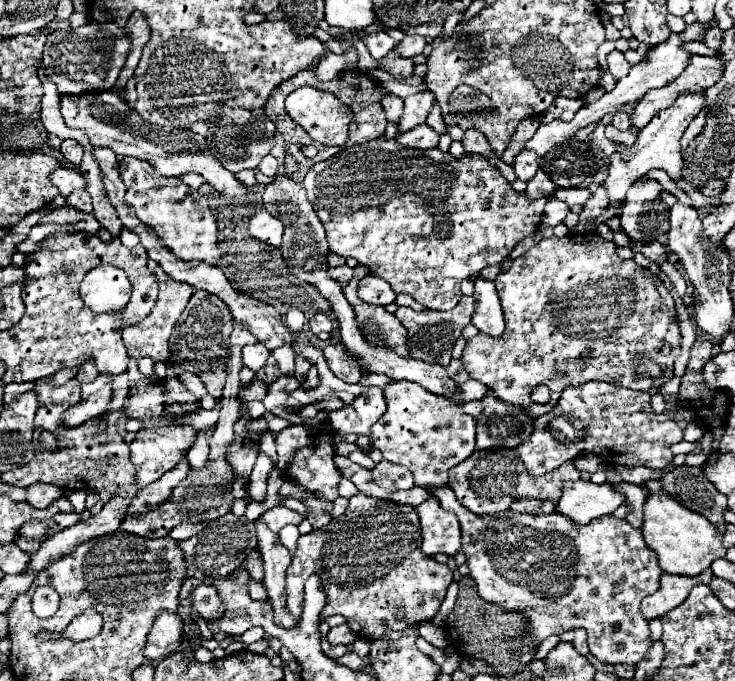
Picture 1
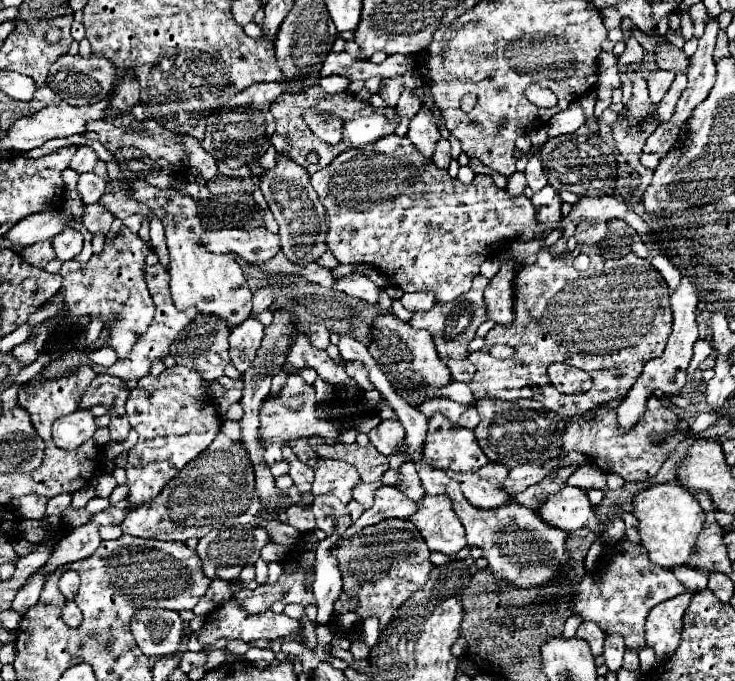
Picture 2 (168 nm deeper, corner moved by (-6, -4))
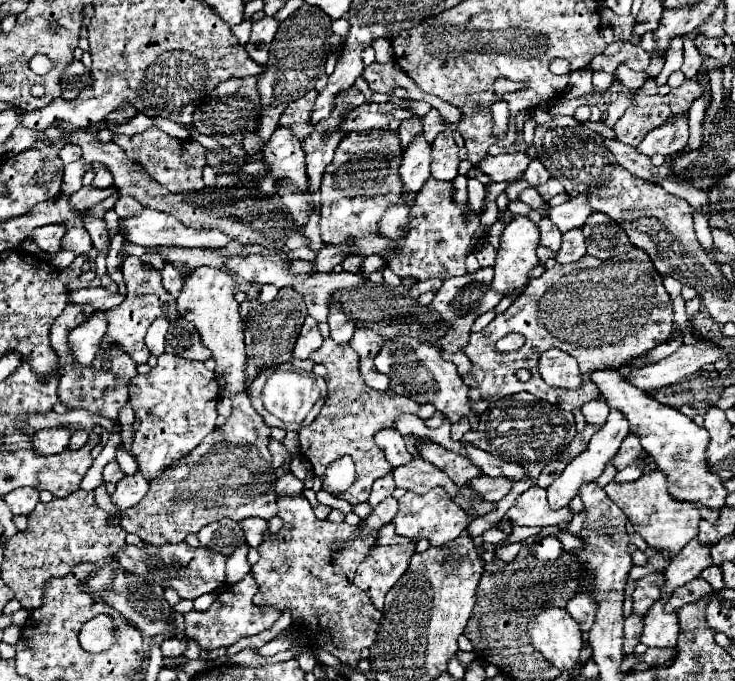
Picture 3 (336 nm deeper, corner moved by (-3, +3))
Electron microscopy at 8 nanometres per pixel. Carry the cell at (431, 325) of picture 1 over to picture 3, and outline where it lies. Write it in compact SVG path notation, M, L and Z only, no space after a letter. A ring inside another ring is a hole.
M485 267L485 269L479 269L475 273L465 273L461 277L451 277L447 281L443 281L443 287L437 291L433 303L429 305L429 309L441 319L439 323L445 327L443 337L437 339L437 347L441 351L447 351L447 353L463 351L469 343L469 335L471 335L469 329L471 329L473 321L479 315L483 315L485 311L493 309L503 299L501 293L495 293L491 289L491 277L493 277L493 269Z

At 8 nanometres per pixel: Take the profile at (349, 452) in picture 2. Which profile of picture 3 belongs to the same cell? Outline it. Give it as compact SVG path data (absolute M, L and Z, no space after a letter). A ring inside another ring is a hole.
M325 339L323 345L315 353L311 353L309 359L313 363L321 363L327 367L327 375L325 375L327 399L325 399L317 419L311 425L301 427L301 431L299 431L301 455L311 463L313 471L319 477L323 477L323 469L327 467L327 463L331 459L351 455L357 465L357 479L341 499L349 501L351 505L363 503L369 497L373 481L393 471L387 465L387 459L383 457L383 451L373 445L375 431L383 429L383 427L393 427L393 419L401 413L415 413L421 419L431 419L437 409L433 405L415 403L393 391L377 391L377 389L367 387L357 369L359 357L355 357L355 353L349 345L335 345L335 341Z

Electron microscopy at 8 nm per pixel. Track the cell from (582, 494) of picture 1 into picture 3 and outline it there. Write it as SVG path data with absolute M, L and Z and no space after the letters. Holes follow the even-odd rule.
M533 485L507 511L507 519L511 523L515 523L515 525L545 527L545 525L561 525L565 521L571 521L573 519L573 511L571 511L571 507L551 509L551 505L547 503L545 489Z

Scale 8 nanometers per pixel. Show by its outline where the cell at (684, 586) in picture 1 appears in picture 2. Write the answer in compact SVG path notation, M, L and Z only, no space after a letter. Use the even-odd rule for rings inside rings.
M686 592L650 610L646 620L646 646L654 650L658 662L668 660L676 652L680 644L682 616L690 604L690 598L692 592Z

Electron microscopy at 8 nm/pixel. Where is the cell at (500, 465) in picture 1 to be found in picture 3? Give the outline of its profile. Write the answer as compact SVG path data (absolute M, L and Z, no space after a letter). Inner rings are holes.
M421 439L423 441L423 453L421 457L429 463L433 463L435 467L439 467L441 471L445 471L455 485L461 485L461 487L469 487L471 479L479 477L483 471L479 471L475 465L471 465L463 455L459 453L453 453L437 443L431 443L429 439Z

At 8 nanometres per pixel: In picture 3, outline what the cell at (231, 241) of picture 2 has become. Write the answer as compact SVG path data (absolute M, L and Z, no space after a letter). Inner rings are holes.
M143 209L141 213L123 219L121 221L127 239L135 245L143 245L143 247L225 247L227 243L235 241L231 235L221 233L217 229L191 229L183 223L179 223L173 215L163 213L163 211L151 211L151 209Z

